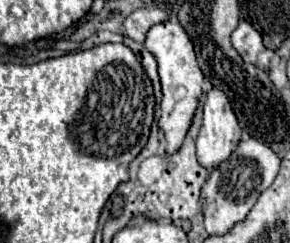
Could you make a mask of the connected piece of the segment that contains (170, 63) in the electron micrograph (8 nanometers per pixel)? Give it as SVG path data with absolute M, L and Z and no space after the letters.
M176 19L164 21L162 25L154 25L148 31L148 37L144 41L144 49L150 51L158 61L158 75L160 75L160 83L162 83L158 129L164 133L166 153L172 155L182 147L184 137L190 129L198 101L202 97L204 75L196 63L196 53L194 53L192 41L186 37L186 31L182 29L182 25Z

